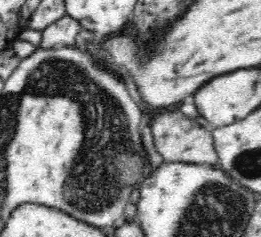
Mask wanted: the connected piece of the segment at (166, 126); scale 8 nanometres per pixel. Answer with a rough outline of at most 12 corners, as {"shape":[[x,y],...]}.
{"shape":[[163,113],[151,125],[167,162],[218,163],[212,132]]}

